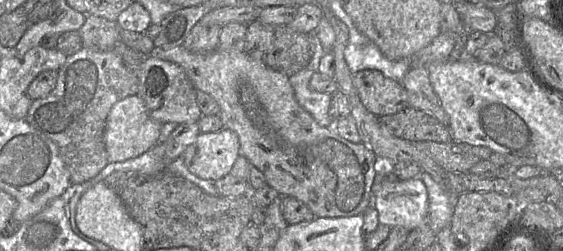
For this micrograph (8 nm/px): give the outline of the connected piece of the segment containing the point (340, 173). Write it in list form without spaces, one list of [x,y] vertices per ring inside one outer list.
[[[121,43],[120,45],[118,53],[123,57],[124,62],[132,68],[139,68],[149,57],[172,62],[180,66],[184,70],[186,76],[188,77],[196,91],[201,91],[209,94],[218,103],[220,107],[219,115],[221,117],[224,128],[232,130],[237,134],[239,138],[240,155],[245,157],[252,166],[256,167],[259,171],[261,171],[264,174],[267,185],[276,190],[279,196],[293,197],[303,202],[311,209],[316,218],[353,217],[356,215],[364,214],[367,208],[370,207],[372,187],[377,174],[375,171],[375,163],[376,161],[381,160],[379,160],[377,156],[374,154],[374,152],[363,142],[357,144],[352,143],[340,137],[333,128],[326,128],[320,126],[311,116],[311,114],[308,113],[304,108],[302,108],[300,104],[297,102],[293,87],[289,81],[290,76],[287,76],[285,74],[282,74],[269,68],[264,63],[264,60],[253,58],[245,51],[240,52],[240,51],[216,50],[208,54],[199,54],[190,52],[183,46],[175,47],[172,49],[162,49],[154,46],[154,48],[149,54],[143,54],[141,52],[135,51],[127,47],[123,43]]]

